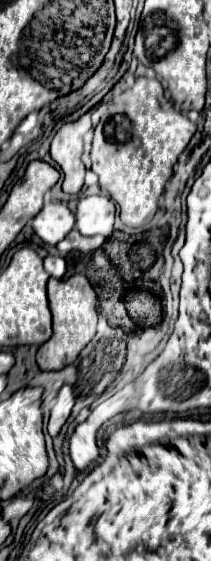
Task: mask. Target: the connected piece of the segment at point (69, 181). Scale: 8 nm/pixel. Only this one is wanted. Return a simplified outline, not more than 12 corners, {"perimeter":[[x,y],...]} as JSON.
{"perimeter":[[91,113],[65,123],[51,141],[51,157],[63,171],[63,191],[79,193],[85,165],[83,137]]}

